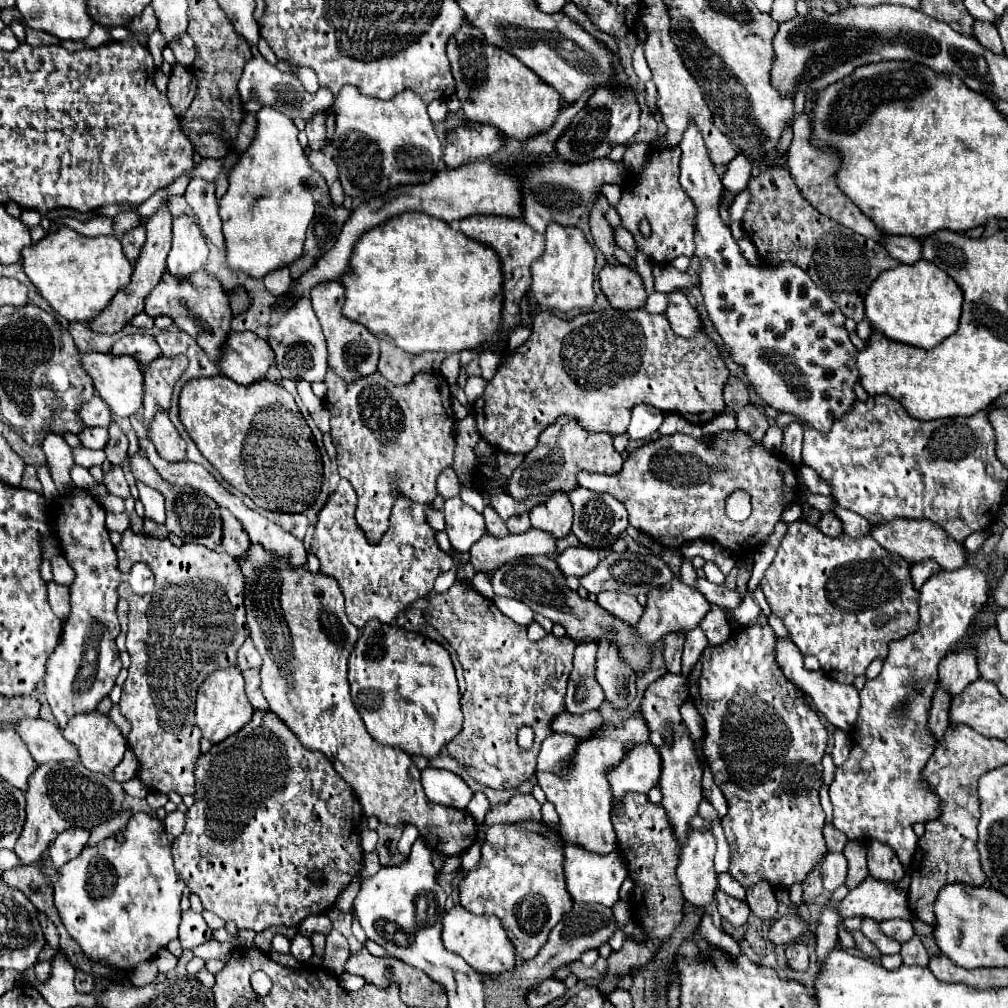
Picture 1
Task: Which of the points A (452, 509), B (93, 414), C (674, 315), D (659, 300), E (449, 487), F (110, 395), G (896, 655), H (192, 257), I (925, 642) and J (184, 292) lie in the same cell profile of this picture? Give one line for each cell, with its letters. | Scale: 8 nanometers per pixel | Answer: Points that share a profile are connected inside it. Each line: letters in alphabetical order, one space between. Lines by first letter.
A
B
C
D
E
F
G I
H
J

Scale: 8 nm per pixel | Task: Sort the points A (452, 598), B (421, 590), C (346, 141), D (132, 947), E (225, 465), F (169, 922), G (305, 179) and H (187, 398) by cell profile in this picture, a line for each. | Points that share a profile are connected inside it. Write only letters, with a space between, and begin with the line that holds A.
A
B
C
D F
E H
G

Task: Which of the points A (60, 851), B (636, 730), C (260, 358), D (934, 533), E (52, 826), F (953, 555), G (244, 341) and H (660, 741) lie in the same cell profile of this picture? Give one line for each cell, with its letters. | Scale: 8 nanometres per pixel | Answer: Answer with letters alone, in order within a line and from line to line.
A
B
C G
D F
E
H

